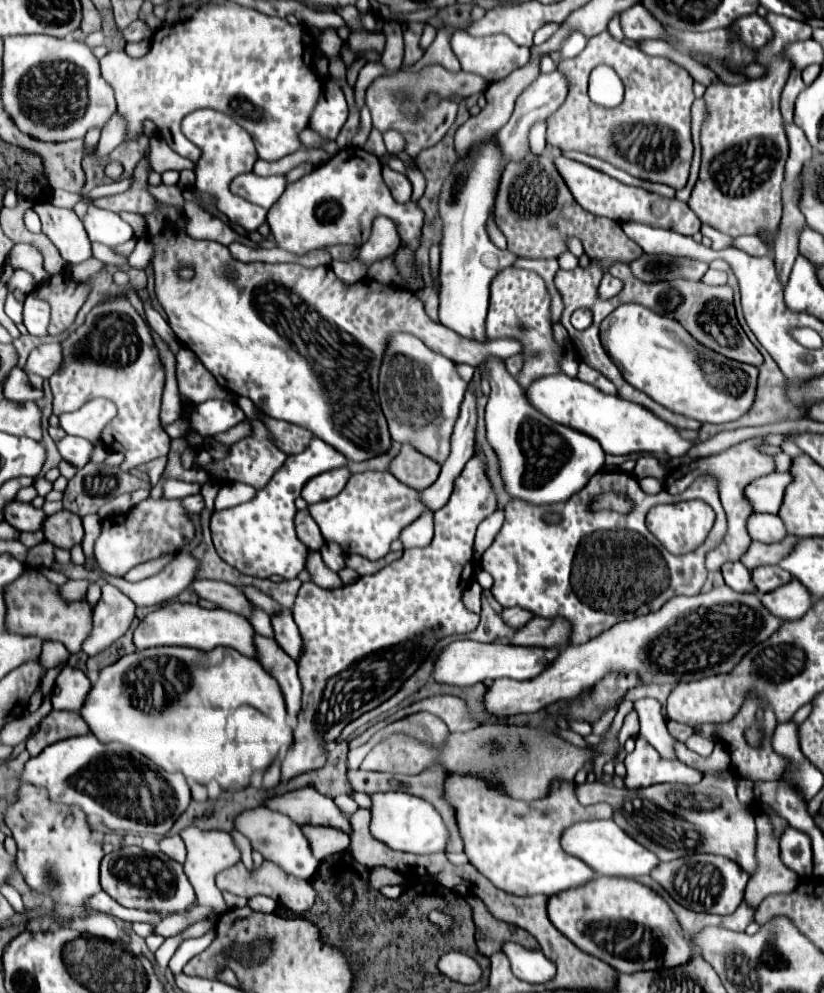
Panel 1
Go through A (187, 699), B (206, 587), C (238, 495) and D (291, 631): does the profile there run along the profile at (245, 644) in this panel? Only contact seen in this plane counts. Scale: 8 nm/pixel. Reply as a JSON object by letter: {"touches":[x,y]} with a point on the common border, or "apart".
{"A":{"touches":[199,649]},"B":{"touches":[233,611]},"C":"apart","D":"apart"}

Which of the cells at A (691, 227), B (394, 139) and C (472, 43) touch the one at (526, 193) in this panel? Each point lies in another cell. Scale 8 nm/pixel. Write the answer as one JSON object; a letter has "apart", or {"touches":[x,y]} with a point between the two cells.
{"A":{"touches":[576,199]},"B":"apart","C":"apart"}

